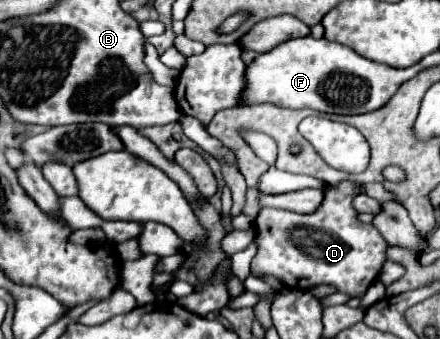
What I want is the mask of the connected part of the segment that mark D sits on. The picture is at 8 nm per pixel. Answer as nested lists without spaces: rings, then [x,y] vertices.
[[[354,182],[337,184],[333,188],[325,188],[325,200],[313,214],[297,214],[289,210],[277,210],[277,208],[261,208],[259,216],[255,220],[257,228],[257,254],[251,262],[251,274],[255,278],[273,276],[281,284],[289,288],[305,288],[311,290],[321,284],[331,284],[339,292],[359,298],[365,294],[365,290],[377,280],[377,274],[385,262],[385,250],[387,242],[371,224],[361,224],[357,220],[357,212],[351,206],[353,196],[361,192],[361,187]]]

